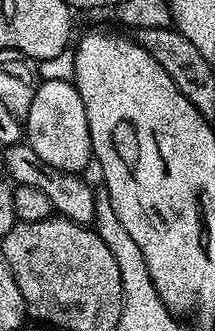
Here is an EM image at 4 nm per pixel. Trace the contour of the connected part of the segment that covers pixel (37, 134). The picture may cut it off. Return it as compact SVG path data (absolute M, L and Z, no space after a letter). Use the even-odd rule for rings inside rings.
M47 79L37 84L35 101L31 101L31 109L23 121L23 135L31 149L47 161L55 169L63 169L74 173L84 172L84 167L93 159L91 133L87 125L87 109L83 109L83 97L79 97L77 84L67 79Z

